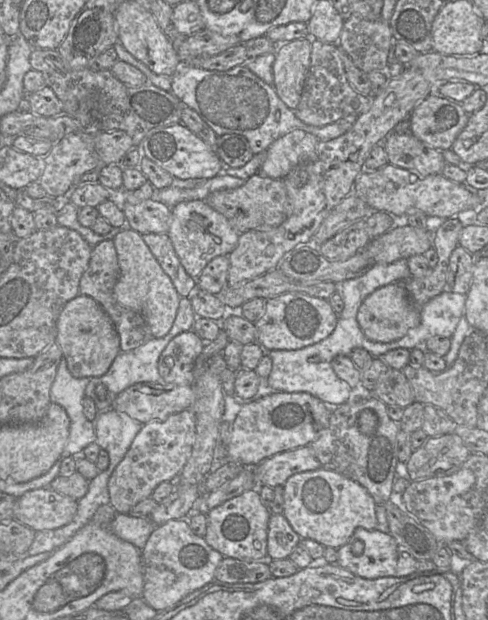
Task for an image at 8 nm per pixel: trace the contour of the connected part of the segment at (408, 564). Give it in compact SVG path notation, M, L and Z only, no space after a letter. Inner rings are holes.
M357 528L349 542L338 548L337 553L337 564L339 566L366 579L387 576L403 577L411 575L418 570L418 561L401 549L390 533L384 533L377 529L366 530L364 528ZM355 541L362 541L364 543L364 552L360 556L355 556L351 552L351 546Z

